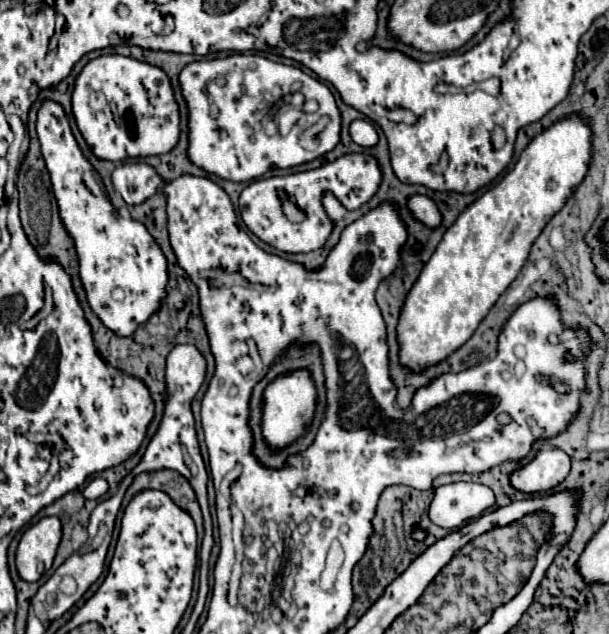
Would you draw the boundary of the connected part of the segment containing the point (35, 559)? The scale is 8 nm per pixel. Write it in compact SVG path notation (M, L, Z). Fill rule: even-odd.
M45 516L33 524L19 542L17 570L27 582L37 582L53 564L55 552L61 542L61 520L57 516Z

